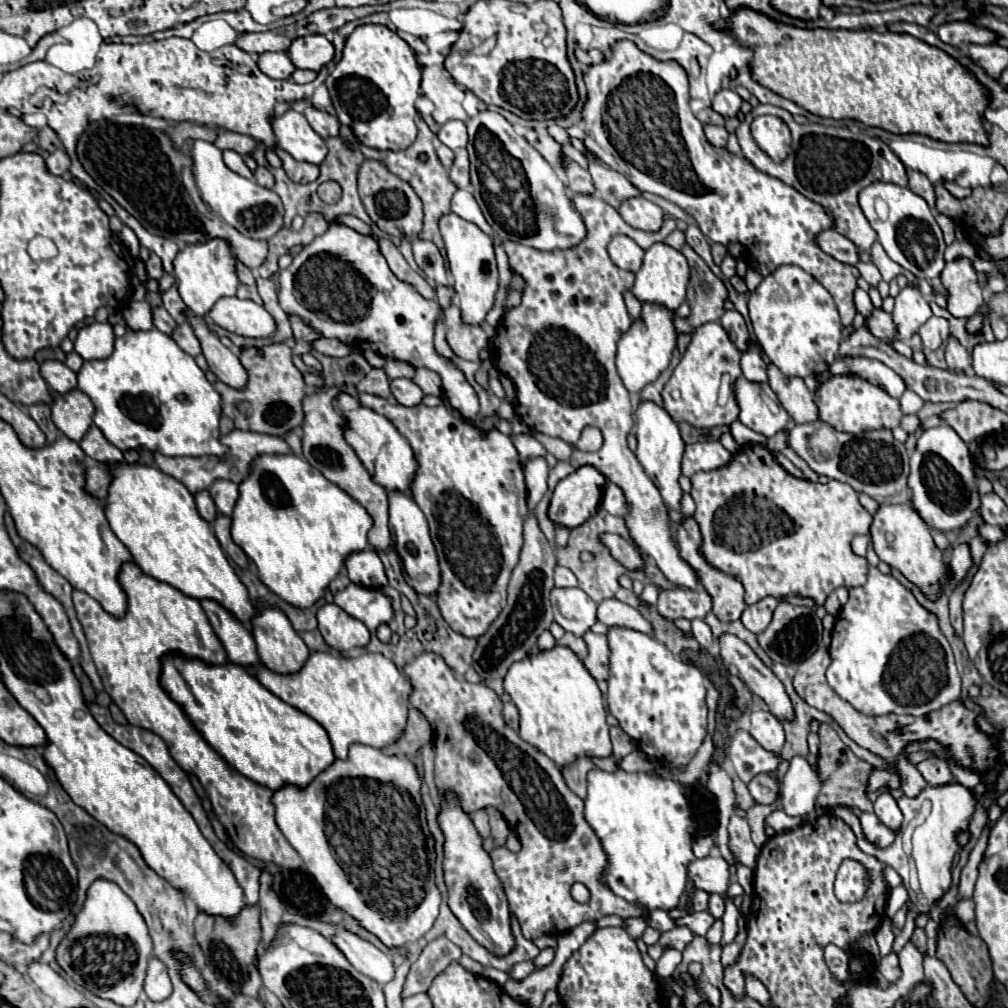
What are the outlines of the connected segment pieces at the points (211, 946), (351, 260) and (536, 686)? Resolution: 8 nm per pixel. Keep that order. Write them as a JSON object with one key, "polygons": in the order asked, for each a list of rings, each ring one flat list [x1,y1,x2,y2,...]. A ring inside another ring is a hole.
{"polygons":[[[247,906,241,912,237,922,225,922,225,918,209,918,205,914,197,914,195,918,195,940,205,956,205,964,213,970,213,974,227,982,227,986,241,994,241,986,249,980,249,968,257,966,257,948,261,942,261,926,259,926,259,908]],[[329,222,329,230,317,236,311,244,303,246,303,250,293,258,293,264,279,272,279,302,287,314,297,314,305,318,315,330,319,330,325,338,337,338,349,346,367,348,379,342,379,354,391,356,395,360,409,362,415,368,429,368,441,376,443,394,447,402,461,412,463,418,475,420,479,414,479,400,473,386,465,380,463,372,455,368,455,364,441,358,433,348,433,328,435,320,441,312,435,300,423,298,411,284,399,280,387,266,385,256,379,250,379,244,371,236,363,236,353,228]],[[555,646,547,652,535,652,533,656,515,662,505,676,505,692,511,696,521,714,521,738,551,758,561,770,571,766,577,758,609,758,611,740,609,726,605,722,603,696,595,678,585,670,583,662,565,646]]]}

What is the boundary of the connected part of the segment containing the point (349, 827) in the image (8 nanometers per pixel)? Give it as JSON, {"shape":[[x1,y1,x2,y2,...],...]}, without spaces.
{"shape":[[353,746,349,762,333,762,321,778,305,790,285,786,273,794,277,826,303,858,323,894,339,910,353,916,365,930,375,934,387,948,403,948,423,938,439,914,441,894,435,886,435,840,425,818,421,800,421,776,413,756,387,756,371,746]]}

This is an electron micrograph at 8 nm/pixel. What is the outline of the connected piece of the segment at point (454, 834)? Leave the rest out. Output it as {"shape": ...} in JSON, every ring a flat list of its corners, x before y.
{"shape":[[447,794,445,798,441,798,441,806,443,806,443,810,439,814,439,826,441,826,443,834,445,834,445,862,443,862,443,870,445,870,445,884,447,884,447,890,449,890,449,908,459,918,463,928,475,938,475,942,479,942,483,948,487,948,493,956,507,956,515,948,515,936,511,932,511,914,509,914,509,906,507,906,507,898,505,898,501,880,493,872,491,858,483,850,481,836,477,834,471,818,457,804,457,796,455,794]]}

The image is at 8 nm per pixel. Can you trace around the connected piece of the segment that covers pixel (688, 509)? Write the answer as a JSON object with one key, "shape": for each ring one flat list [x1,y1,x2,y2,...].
{"shape":[[683,493,683,498,681,500,681,508,677,511,669,510,669,520,671,522,676,522,680,519,693,516,696,510,696,504,692,499,690,493]]}

